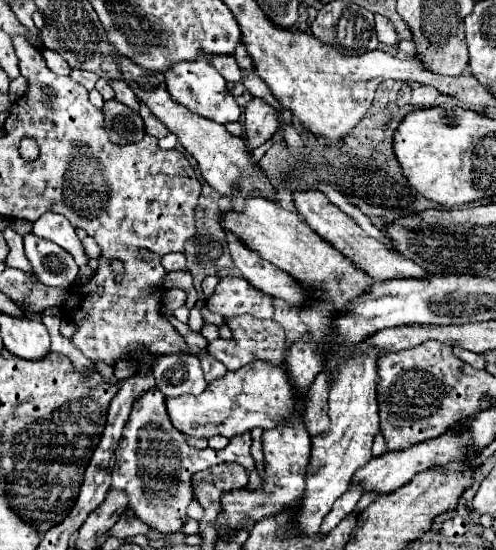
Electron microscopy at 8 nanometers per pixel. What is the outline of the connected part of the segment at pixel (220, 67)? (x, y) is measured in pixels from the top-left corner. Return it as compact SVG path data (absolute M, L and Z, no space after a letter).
M213 55L209 61L215 65L215 69L221 73L221 77L223 77L225 81L231 81L231 83L241 81L241 69L239 69L239 65L237 65L237 61L235 61L233 55L231 55L231 57Z

